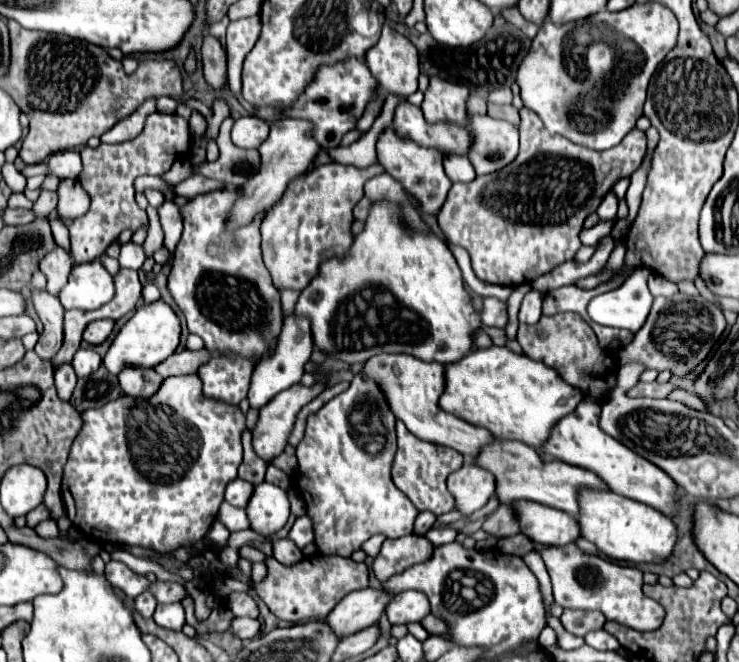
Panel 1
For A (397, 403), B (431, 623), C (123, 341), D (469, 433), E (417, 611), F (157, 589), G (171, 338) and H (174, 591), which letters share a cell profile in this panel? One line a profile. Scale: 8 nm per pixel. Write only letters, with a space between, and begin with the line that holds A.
A D
B
C G
E
F H

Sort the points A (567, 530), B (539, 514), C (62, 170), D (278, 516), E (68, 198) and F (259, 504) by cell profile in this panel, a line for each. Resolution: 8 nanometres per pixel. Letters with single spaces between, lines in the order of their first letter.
A B
C
D F
E

